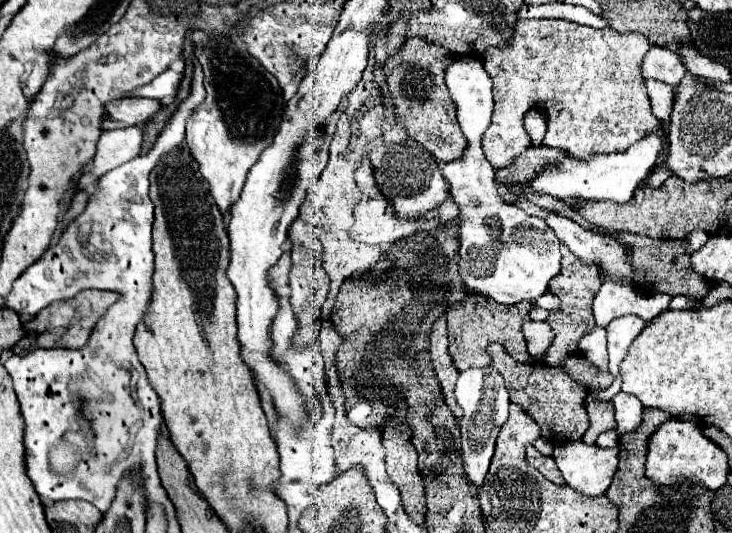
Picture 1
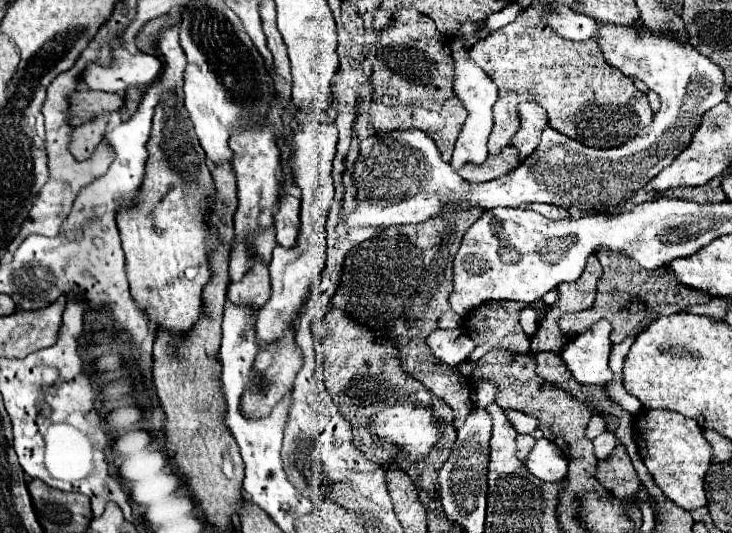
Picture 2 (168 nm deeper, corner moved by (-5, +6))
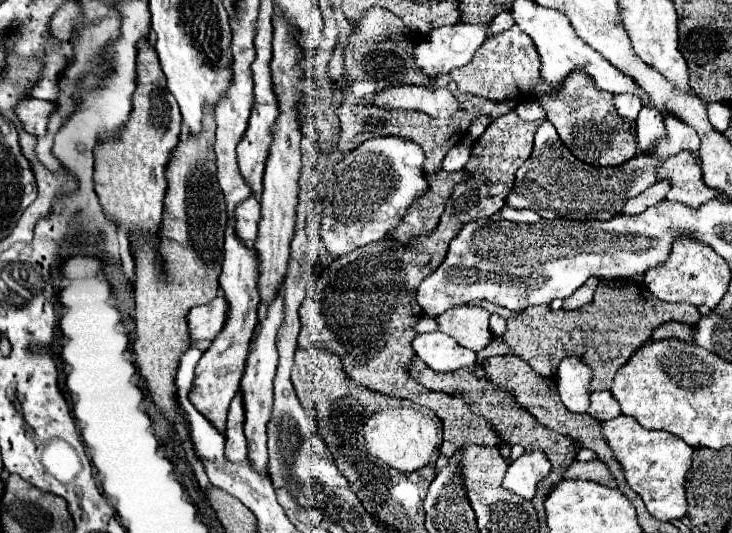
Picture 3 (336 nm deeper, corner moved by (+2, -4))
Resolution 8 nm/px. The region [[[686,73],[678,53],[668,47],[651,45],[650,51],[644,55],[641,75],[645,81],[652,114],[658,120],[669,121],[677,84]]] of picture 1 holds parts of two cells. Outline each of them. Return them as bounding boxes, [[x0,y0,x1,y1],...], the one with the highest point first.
[[641,45,687,87],[645,80,676,121]]

